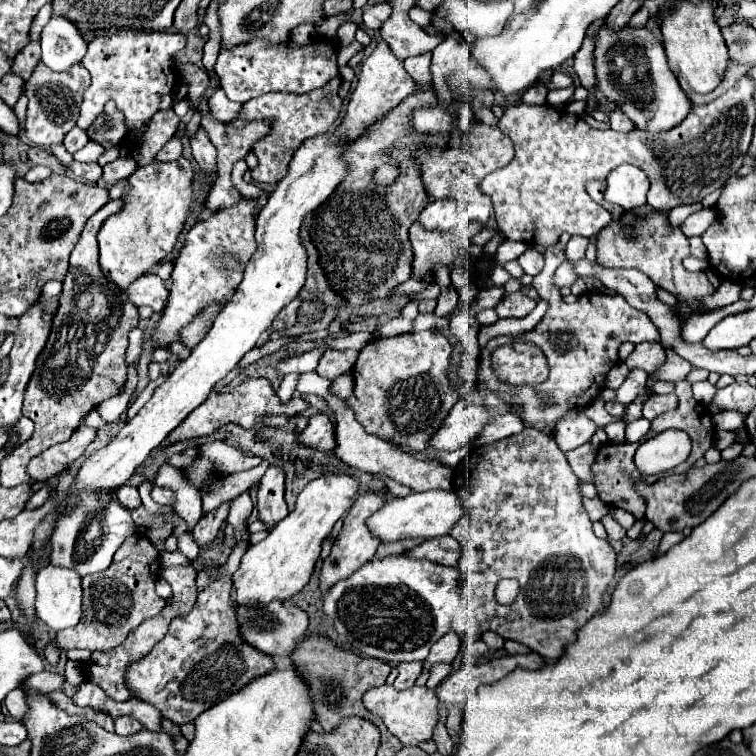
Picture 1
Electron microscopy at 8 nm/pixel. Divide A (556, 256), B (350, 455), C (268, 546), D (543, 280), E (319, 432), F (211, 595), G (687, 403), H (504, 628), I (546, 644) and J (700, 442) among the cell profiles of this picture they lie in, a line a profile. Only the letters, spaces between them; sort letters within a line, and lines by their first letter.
A D
B
C
E
F
G J
H I

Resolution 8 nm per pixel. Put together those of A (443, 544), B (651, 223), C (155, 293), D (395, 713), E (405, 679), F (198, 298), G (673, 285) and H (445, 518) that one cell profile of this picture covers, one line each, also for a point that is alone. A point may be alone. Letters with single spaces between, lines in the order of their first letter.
A
B G
C
D
E
F
H

